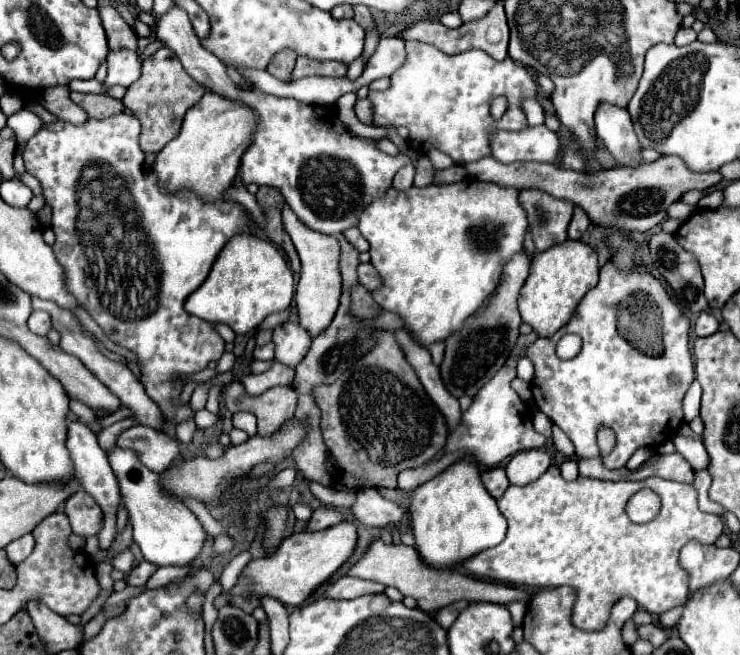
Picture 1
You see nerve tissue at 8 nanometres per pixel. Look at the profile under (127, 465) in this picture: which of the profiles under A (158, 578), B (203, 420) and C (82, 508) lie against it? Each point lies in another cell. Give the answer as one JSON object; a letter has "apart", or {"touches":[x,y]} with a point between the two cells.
{"A":{"touches":[174,566]},"B":"apart","C":"apart"}

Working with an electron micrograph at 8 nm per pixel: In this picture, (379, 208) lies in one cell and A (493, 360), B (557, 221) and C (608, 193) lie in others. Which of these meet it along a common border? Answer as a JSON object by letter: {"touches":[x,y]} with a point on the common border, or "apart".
{"A":{"touches":[488,297]},"B":{"touches":[523,209]},"C":{"touches":[502,185]}}

